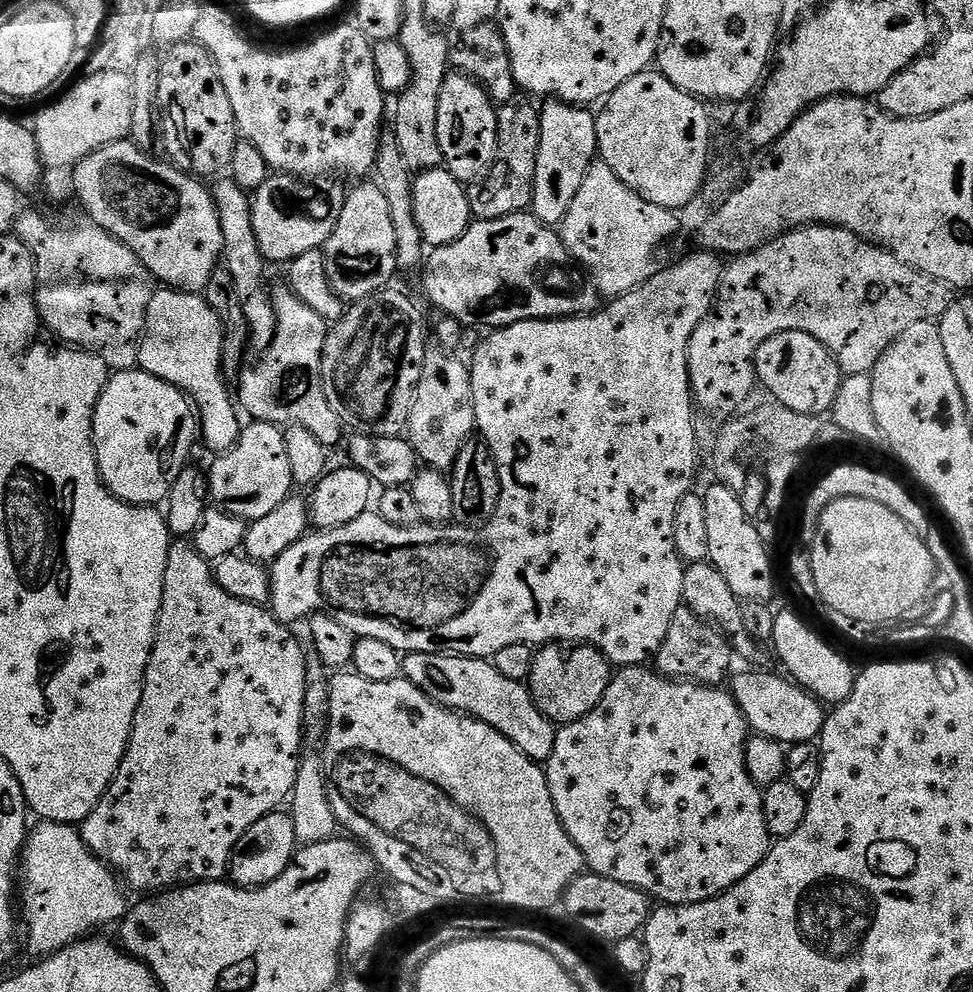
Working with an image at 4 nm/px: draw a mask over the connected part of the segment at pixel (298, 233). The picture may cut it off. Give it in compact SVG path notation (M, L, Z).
M272 174L258 186L251 197L252 221L256 245L265 261L287 266L302 254L323 249L330 234L334 234L334 226L338 226L338 214L342 214L346 195L346 188L336 183L340 182L329 183L332 184L329 188L315 192L311 183L297 177Z

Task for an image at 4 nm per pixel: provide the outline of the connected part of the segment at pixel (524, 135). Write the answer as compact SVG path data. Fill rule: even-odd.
M527 99L508 100L498 108L500 117L500 147L492 171L479 185L480 193L471 197L472 215L476 220L506 218L510 214L527 212L532 207L534 174L538 166L538 142L542 138L540 108Z

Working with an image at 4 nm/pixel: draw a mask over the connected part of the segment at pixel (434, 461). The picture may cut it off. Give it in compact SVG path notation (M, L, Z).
M439 346L429 347L406 429L406 439L416 451L419 463L442 473L455 466L462 446L476 432L472 374L469 365L460 358Z

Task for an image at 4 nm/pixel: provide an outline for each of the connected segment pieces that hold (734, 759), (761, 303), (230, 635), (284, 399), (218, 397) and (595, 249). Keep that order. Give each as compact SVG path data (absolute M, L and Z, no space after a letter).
M624 666L608 681L602 702L582 718L563 725L556 733L554 754L546 762L550 794L558 810L562 826L584 855L584 863L597 876L605 876L614 882L634 886L642 890L653 901L661 905L701 904L715 896L720 896L728 888L733 888L746 874L750 874L766 858L770 847L770 837L766 826L766 814L762 810L763 791L750 778L746 770L746 746L750 739L750 729L738 702L731 691L720 686L709 686L695 682L681 682L666 676L648 666Z
M805 226L786 232L777 240L771 240L769 244L763 244L758 251L733 259L725 267L724 277L720 280L720 289L716 292L716 303L705 320L698 326L698 330L694 330L694 334L688 343L688 377L692 383L692 398L695 407L699 411L701 408L708 416L735 417L741 411L740 403L752 391L757 391L758 388L756 379L758 346L762 346L762 342L766 342L766 338L774 338L774 334L782 334L783 332L801 332L818 338L818 342L822 342L822 346L826 346L826 350L830 350L830 354L834 354L840 371L845 376L870 374L874 370L878 358L882 358L882 354L886 354L886 350L895 342L898 334L902 334L902 330L914 326L914 322L922 322L923 320L939 321L940 317L946 314L948 307L952 305L953 299L953 289L945 284L943 280L935 280L926 274L922 274L918 269L911 268L909 264L898 259L893 252L887 252L880 245L863 240L861 236L854 235L850 230L831 226Z
M173 543L170 551L168 551L168 561L166 562L166 578L164 579L164 589L162 590L162 606L160 607L160 617L156 623L156 637L154 638L154 646L150 654L150 662L148 669L144 671L144 689L142 690L142 702L138 702L138 710L134 714L134 726L130 734L130 742L126 754L122 758L122 762L118 766L118 774L114 774L114 778L110 782L110 786L106 790L106 794L102 794L102 798L98 802L98 806L94 806L94 810L88 817L84 819L84 823L79 825L80 836L86 842L86 846L91 850L97 858L109 868L118 873L119 879L123 881L129 889L133 888L136 892L144 892L140 894L148 894L151 888L155 890L171 890L179 888L185 884L202 884L205 882L220 882L228 876L228 863L232 857L234 846L238 846L238 838L242 838L242 834L246 834L246 830L250 830L250 826L254 826L254 822L258 822L258 818L262 818L266 814L277 811L281 807L280 804L291 797L294 790L294 782L298 778L298 770L302 753L300 748L304 744L304 731L302 730L302 702L306 698L306 658L304 651L300 645L299 639L294 635L287 623L283 620L276 619L267 607L259 604L251 604L250 602L242 602L238 598L230 598L230 594L226 594L226 590L222 590L222 586L218 586L216 581L216 573L213 565L207 560L203 560L198 554L196 548L191 544Z
M281 286L273 287L272 305L276 311L276 339L274 346L259 357L260 361L256 365L245 367L240 374L238 387L240 387L240 396L238 392L238 404L245 413L249 412L253 421L261 424L274 424L277 426L287 426L288 428L305 428L322 442L324 447L335 449L336 443L345 435L345 425L341 424L340 416L334 414L330 402L326 398L326 390L322 382L322 354L326 346L326 338L330 331L329 321L323 320L314 310L310 310L301 302L291 288Z
M179 290L153 291L138 364L143 371L154 374L154 378L162 378L162 382L172 384L190 398L198 413L202 444L204 440L212 454L229 452L238 442L242 419L233 393L232 396L228 393L229 381L224 379L222 322L218 322L218 314L210 310L203 295Z
M597 159L586 170L586 178L582 178L582 186L578 190L578 195L574 197L574 203L570 205L570 214L558 225L560 239L563 240L568 252L573 256L587 271L597 288L600 289L601 297L615 298L642 286L651 276L656 275L658 263L656 255L660 252L660 247L675 234L680 228L680 220L675 211L671 208L654 206L654 202L646 202L606 162Z

